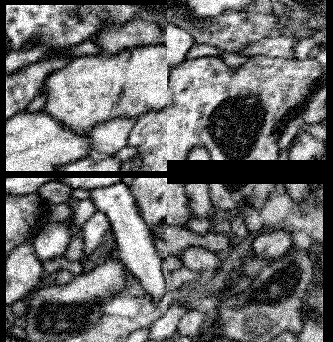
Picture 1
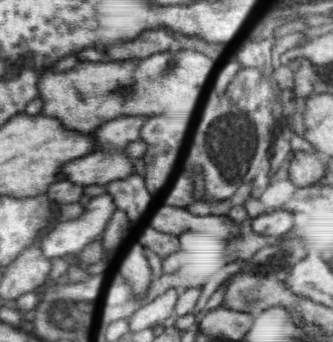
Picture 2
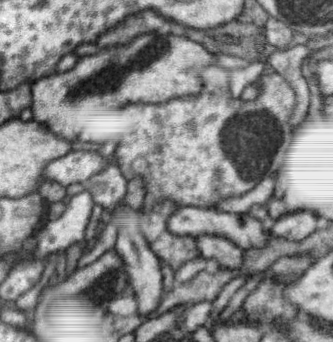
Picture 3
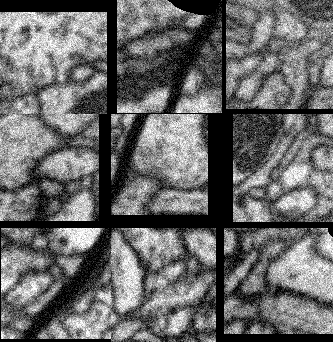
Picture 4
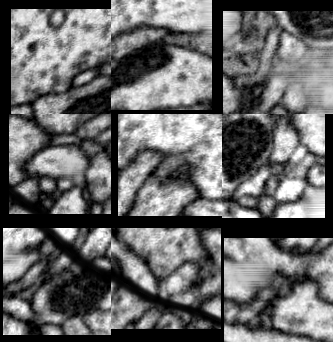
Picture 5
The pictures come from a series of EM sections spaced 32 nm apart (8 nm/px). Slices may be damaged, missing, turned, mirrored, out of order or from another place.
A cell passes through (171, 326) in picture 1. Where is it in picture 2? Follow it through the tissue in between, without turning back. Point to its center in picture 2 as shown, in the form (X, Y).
(151, 316)

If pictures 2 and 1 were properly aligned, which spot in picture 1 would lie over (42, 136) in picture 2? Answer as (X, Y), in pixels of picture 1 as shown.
(35, 136)

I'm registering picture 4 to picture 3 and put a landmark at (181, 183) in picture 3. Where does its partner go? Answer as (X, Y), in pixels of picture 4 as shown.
(157, 166)

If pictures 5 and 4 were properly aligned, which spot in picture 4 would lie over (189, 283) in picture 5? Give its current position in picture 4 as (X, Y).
(176, 285)

